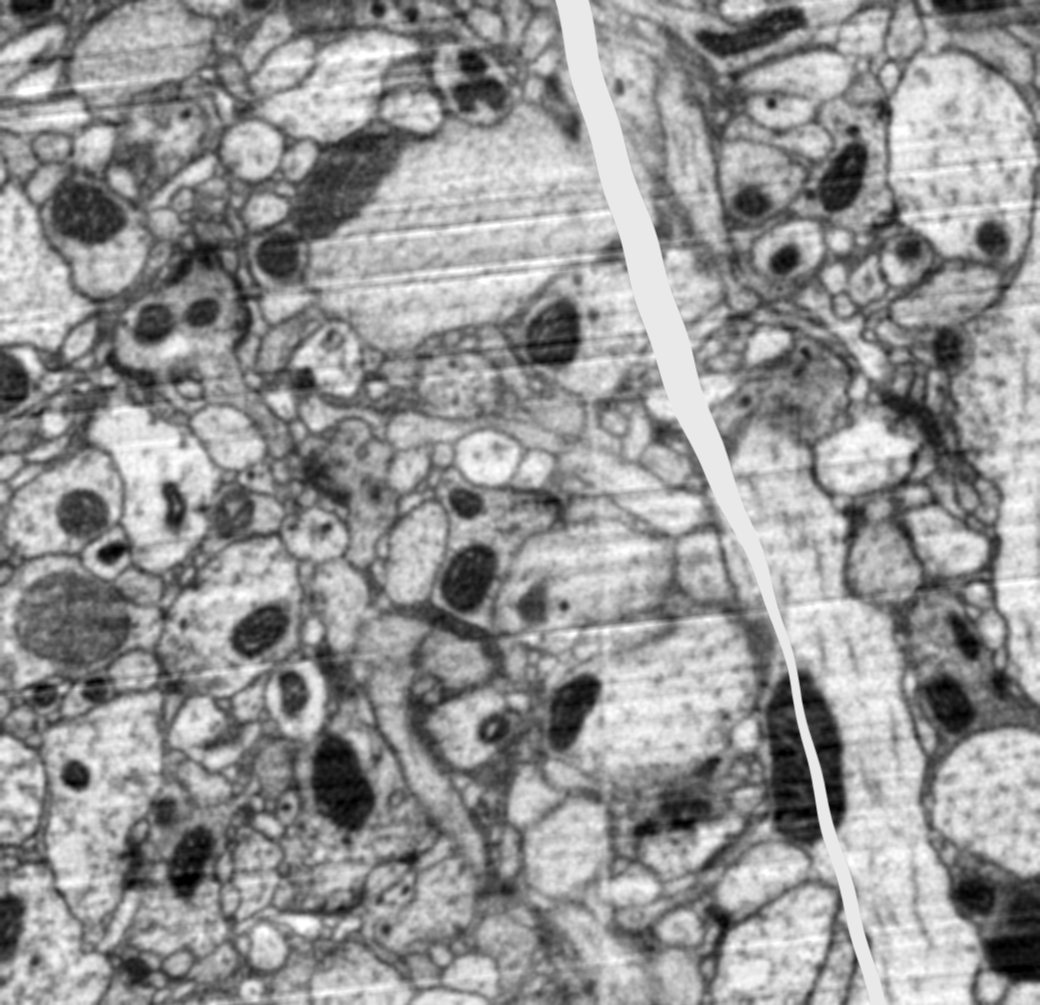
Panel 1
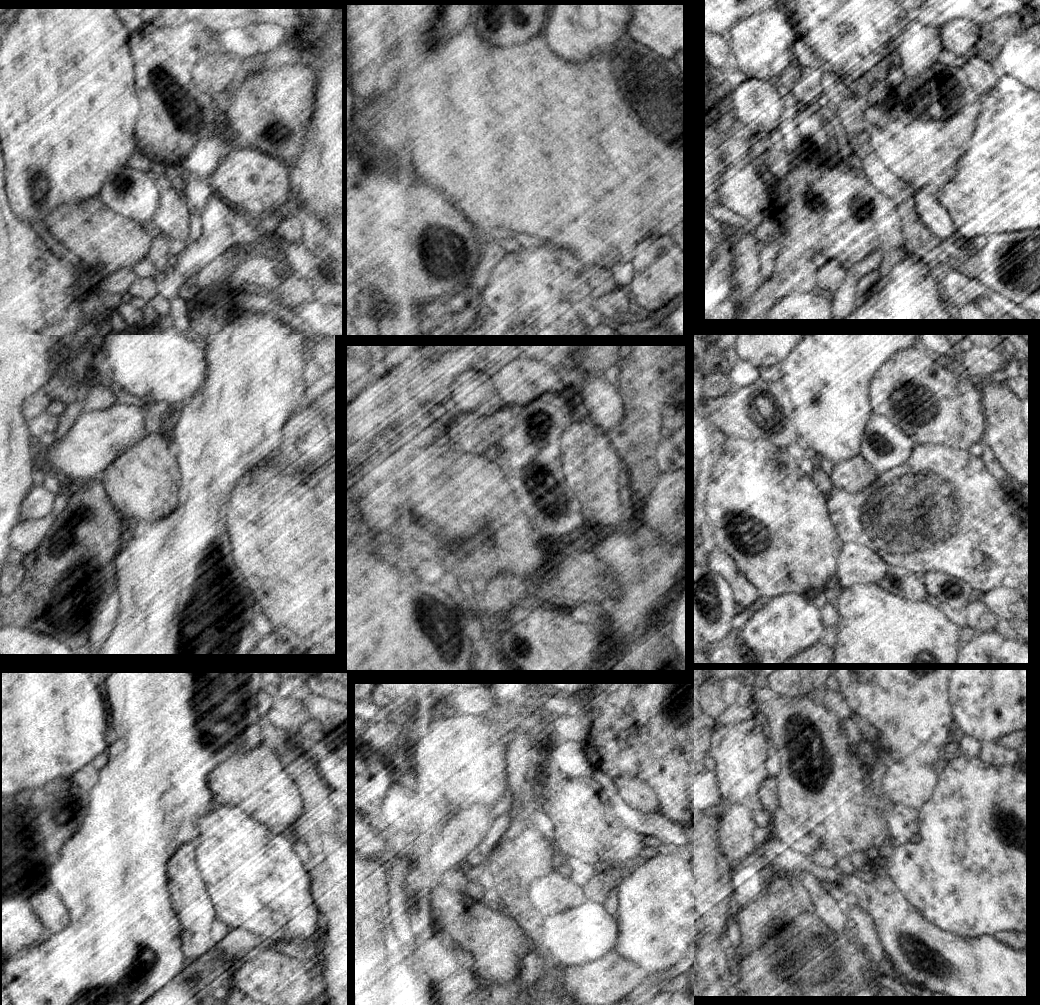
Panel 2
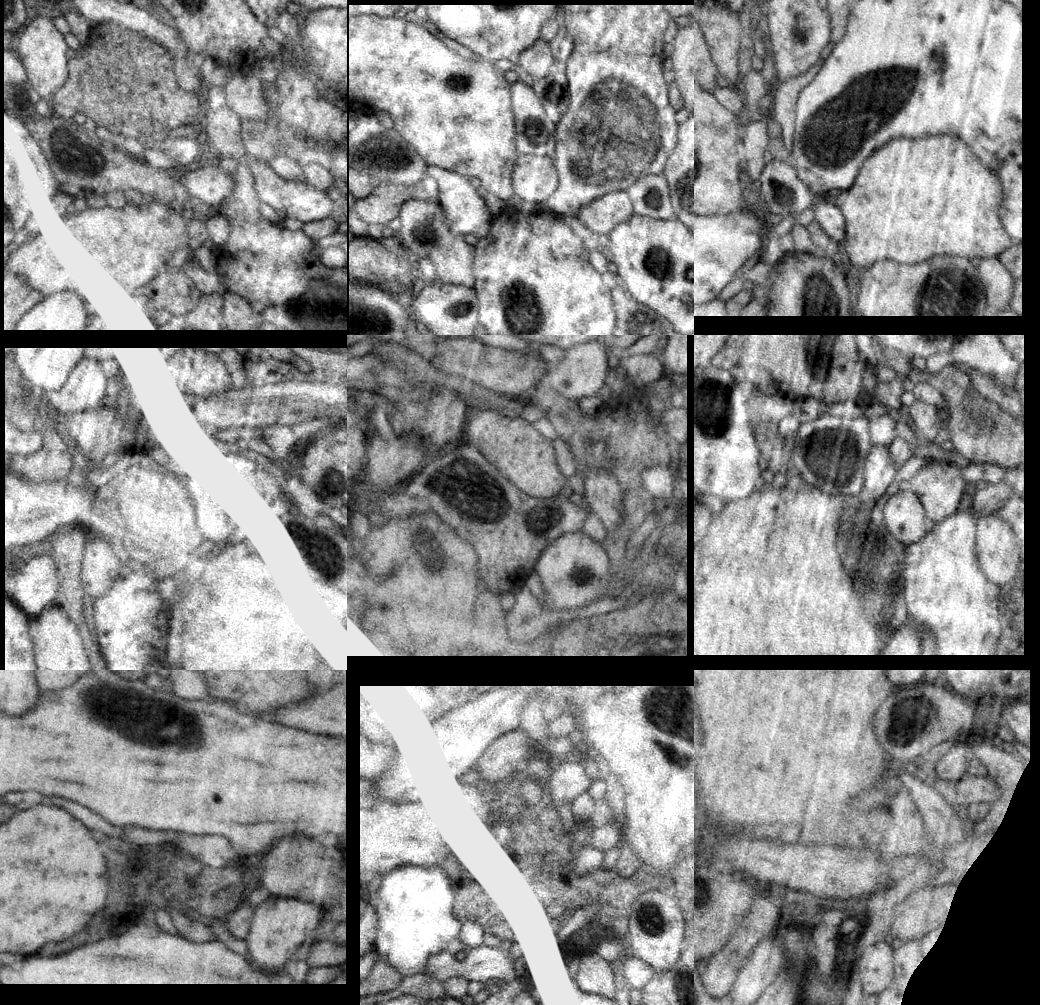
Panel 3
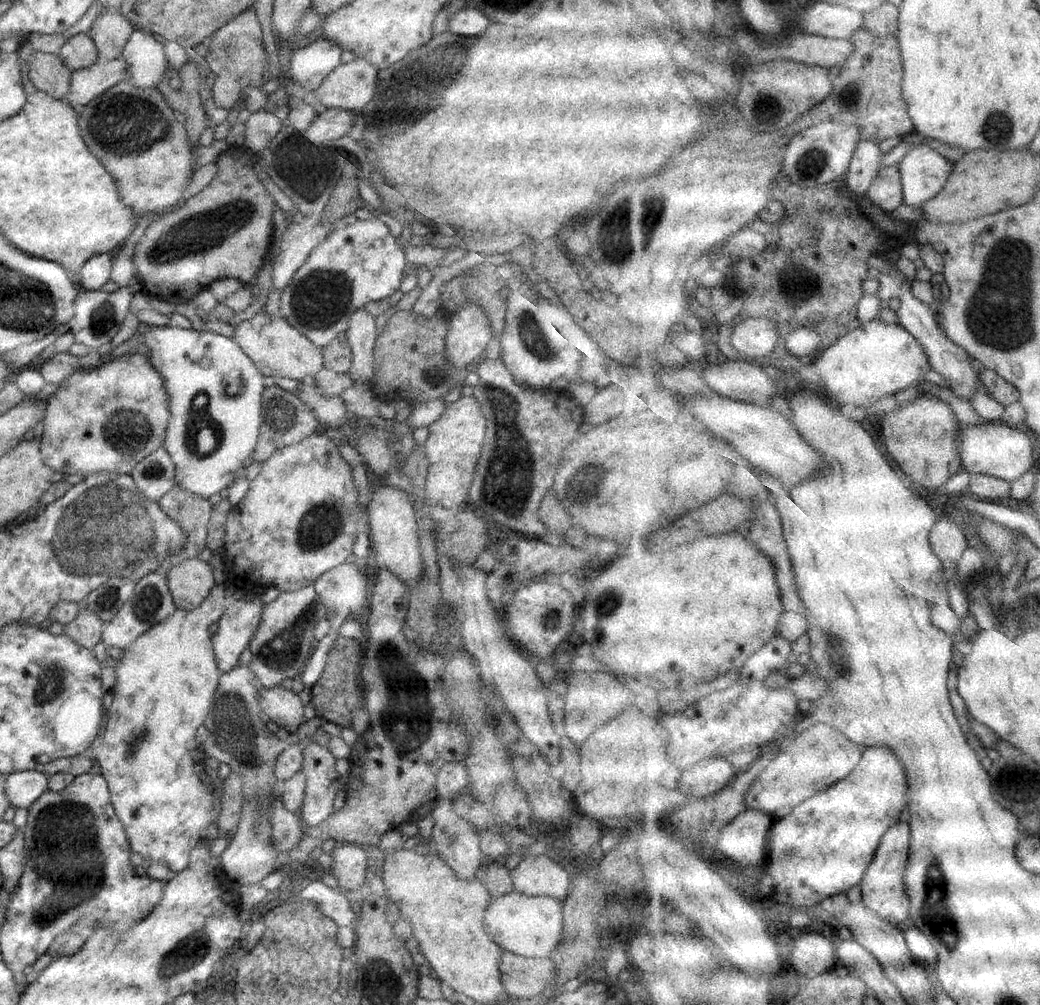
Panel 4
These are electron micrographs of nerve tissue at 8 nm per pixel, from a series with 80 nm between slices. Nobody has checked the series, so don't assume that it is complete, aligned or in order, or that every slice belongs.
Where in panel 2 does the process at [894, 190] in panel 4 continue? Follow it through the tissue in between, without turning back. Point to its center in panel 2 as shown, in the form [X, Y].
[172, 218]

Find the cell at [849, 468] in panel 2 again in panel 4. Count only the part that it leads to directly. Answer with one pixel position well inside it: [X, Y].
[191, 513]

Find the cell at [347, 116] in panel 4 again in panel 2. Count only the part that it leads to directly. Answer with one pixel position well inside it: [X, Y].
[758, 105]

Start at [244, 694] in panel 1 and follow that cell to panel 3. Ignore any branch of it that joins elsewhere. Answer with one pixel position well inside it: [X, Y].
[424, 229]

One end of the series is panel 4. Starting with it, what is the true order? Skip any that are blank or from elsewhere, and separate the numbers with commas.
4, 3, 1, 2

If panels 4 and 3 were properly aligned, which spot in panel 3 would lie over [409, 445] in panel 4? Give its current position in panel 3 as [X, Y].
[546, 419]

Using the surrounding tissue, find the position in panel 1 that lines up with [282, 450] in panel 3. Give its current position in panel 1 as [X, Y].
[491, 786]

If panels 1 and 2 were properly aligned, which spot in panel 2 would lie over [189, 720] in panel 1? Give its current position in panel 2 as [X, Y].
[803, 613]

